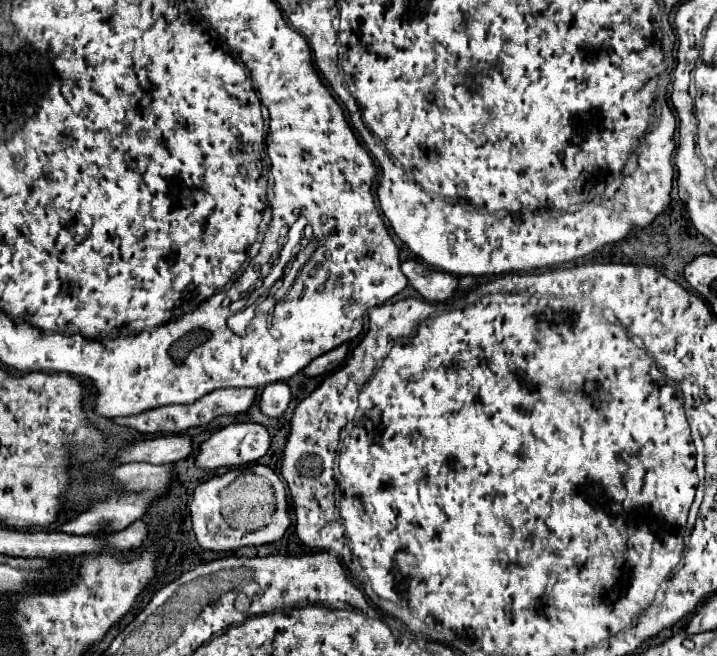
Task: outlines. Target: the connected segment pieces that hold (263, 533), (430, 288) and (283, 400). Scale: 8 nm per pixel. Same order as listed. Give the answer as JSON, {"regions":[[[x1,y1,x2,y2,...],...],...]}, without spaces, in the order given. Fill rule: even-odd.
{"regions":[[[264,464,232,468,222,476,212,476,194,490,190,516,196,540,204,550,228,552,242,546,276,542,290,526,286,486,280,476]],[[418,260,402,262,402,272,408,278,408,282,428,302,444,302,444,300,448,300,454,294,456,284,458,284,456,276,452,276,448,272,442,272,442,270,436,270,436,268,430,268,428,264,418,262]],[[280,382,280,384,268,384,262,390,258,406,262,414,270,418,278,418,288,408,288,402,290,402,290,388,284,382]]]}

